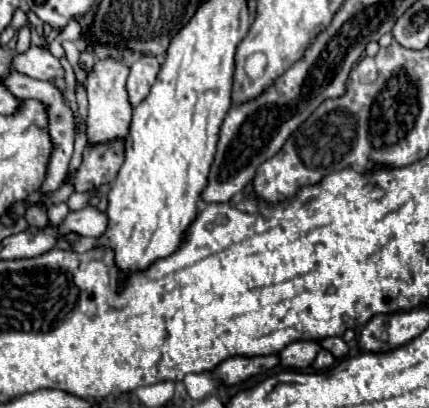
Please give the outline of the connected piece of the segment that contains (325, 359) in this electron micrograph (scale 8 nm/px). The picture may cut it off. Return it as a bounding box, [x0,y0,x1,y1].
[312,350,334,370]

